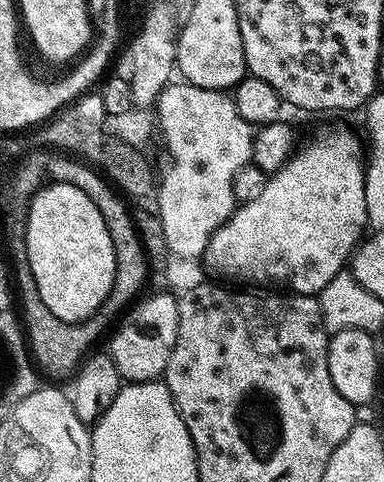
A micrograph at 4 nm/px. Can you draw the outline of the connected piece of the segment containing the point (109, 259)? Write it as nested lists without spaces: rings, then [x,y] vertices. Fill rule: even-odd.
[[[43,186],[35,192],[28,202],[30,213],[24,216],[24,255],[28,265],[29,279],[36,286],[44,306],[56,318],[69,324],[79,325],[87,320],[108,298],[114,285],[116,274],[116,254],[112,250],[112,238],[108,226],[104,226],[104,217],[96,210],[96,202],[69,186]]]

